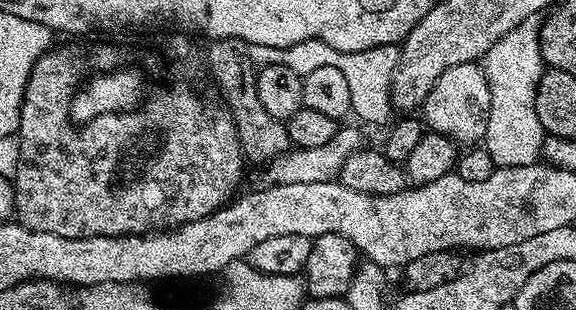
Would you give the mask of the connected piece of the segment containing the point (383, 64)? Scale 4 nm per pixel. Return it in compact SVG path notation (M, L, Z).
M308 40L299 42L290 48L247 44L244 45L243 51L249 57L249 63L254 66L266 64L287 66L302 77L311 74L311 70L319 70L319 66L335 66L335 70L341 71L343 78L347 78L347 86L351 90L352 115L354 117L357 115L359 119L366 120L369 124L386 123L385 125L388 125L390 123L389 87L393 77L393 68L397 65L398 54L398 49L394 45L388 44L382 48L372 48L362 52L340 52L327 46L327 42Z

